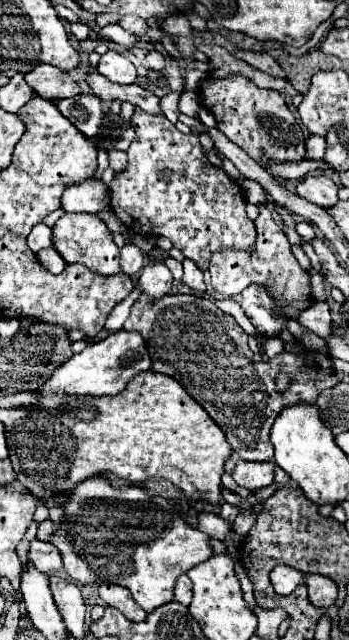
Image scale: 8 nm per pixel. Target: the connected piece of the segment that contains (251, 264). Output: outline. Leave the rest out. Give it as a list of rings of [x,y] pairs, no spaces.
[[[257,204],[259,216],[254,221],[257,228],[257,240],[251,252],[239,252],[239,250],[221,250],[215,252],[209,264],[211,272],[211,286],[215,292],[223,296],[235,296],[251,282],[257,282],[266,287],[273,296],[283,296],[291,306],[285,308],[285,314],[291,318],[297,318],[301,310],[307,308],[307,300],[311,296],[309,288],[309,274],[297,264],[295,256],[291,254],[291,244],[287,236],[277,228],[277,224],[271,218],[271,212],[265,204]]]

